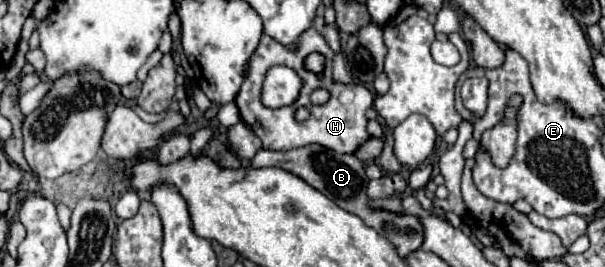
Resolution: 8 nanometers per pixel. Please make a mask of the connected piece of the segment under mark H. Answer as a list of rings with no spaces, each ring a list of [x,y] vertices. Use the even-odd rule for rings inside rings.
[[[308,29],[306,33],[302,33],[302,41],[298,51],[290,53],[290,49],[282,49],[282,45],[278,45],[274,39],[262,35],[256,51],[252,53],[252,57],[248,59],[246,67],[244,67],[244,83],[236,95],[236,105],[240,111],[240,117],[246,125],[252,127],[252,131],[260,137],[262,147],[270,149],[270,151],[282,151],[282,149],[296,149],[298,145],[310,145],[310,143],[318,143],[326,149],[332,149],[336,153],[354,153],[370,135],[366,131],[366,109],[372,107],[372,93],[364,87],[364,85],[340,85],[332,81],[332,49],[328,47],[328,43],[324,41],[324,37],[316,31],[316,29]],[[310,53],[320,53],[324,57],[324,65],[328,65],[322,73],[312,73],[304,67],[304,61]],[[272,65],[288,65],[292,69],[298,71],[298,75],[304,79],[304,87],[300,97],[296,99],[294,105],[290,107],[282,107],[282,109],[266,109],[260,101],[260,87],[262,87],[262,79],[266,75],[266,71]],[[318,87],[326,87],[330,91],[330,101],[322,107],[312,105],[310,103],[310,93]],[[298,107],[306,107],[310,111],[310,117],[306,121],[296,121],[294,113]]]

